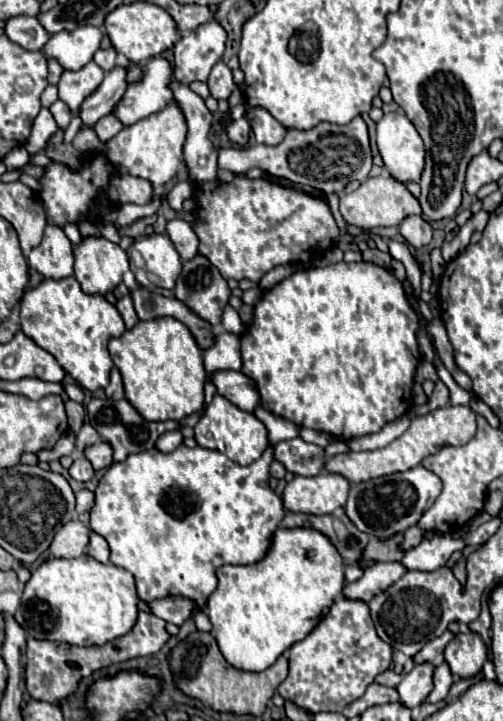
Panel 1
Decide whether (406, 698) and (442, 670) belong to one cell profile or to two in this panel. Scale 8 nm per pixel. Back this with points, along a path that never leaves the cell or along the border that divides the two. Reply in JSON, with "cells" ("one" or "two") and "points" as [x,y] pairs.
{"cells":"two","points":[[426,701],[428,694],[430,694],[433,688],[434,664]]}

